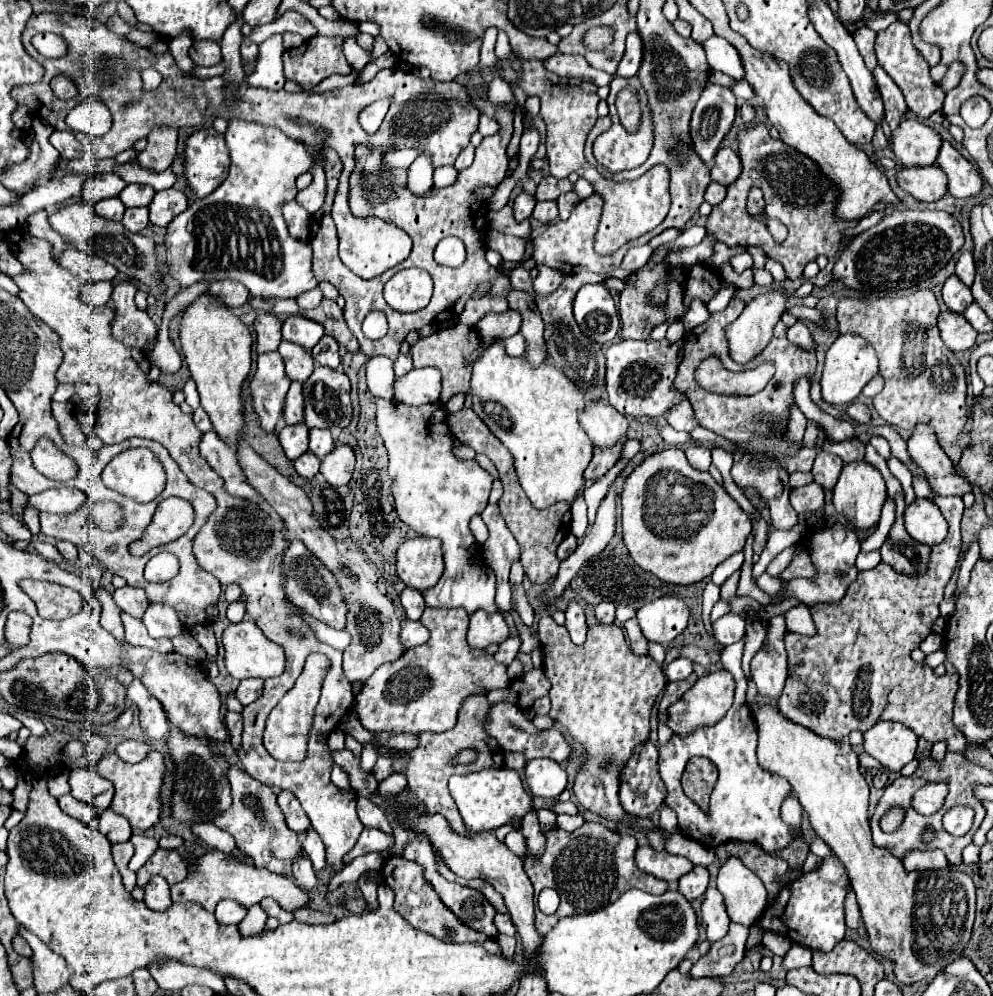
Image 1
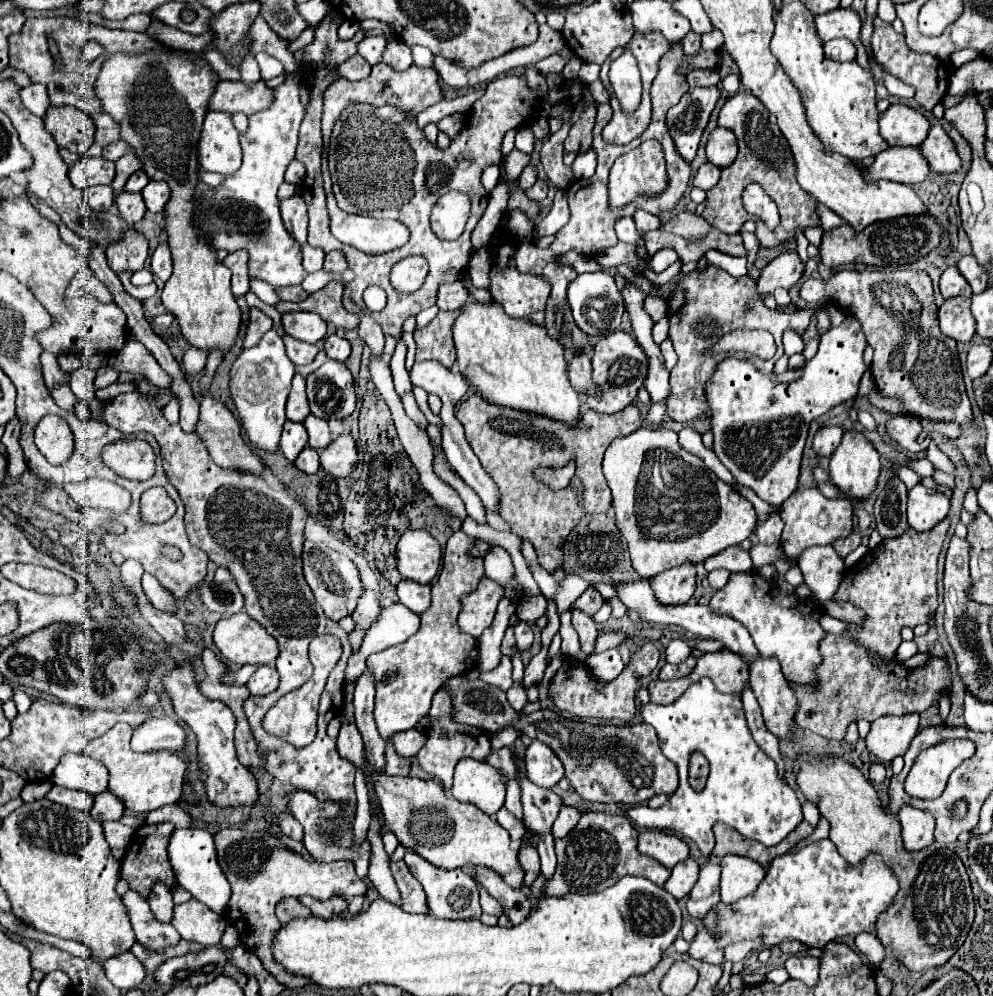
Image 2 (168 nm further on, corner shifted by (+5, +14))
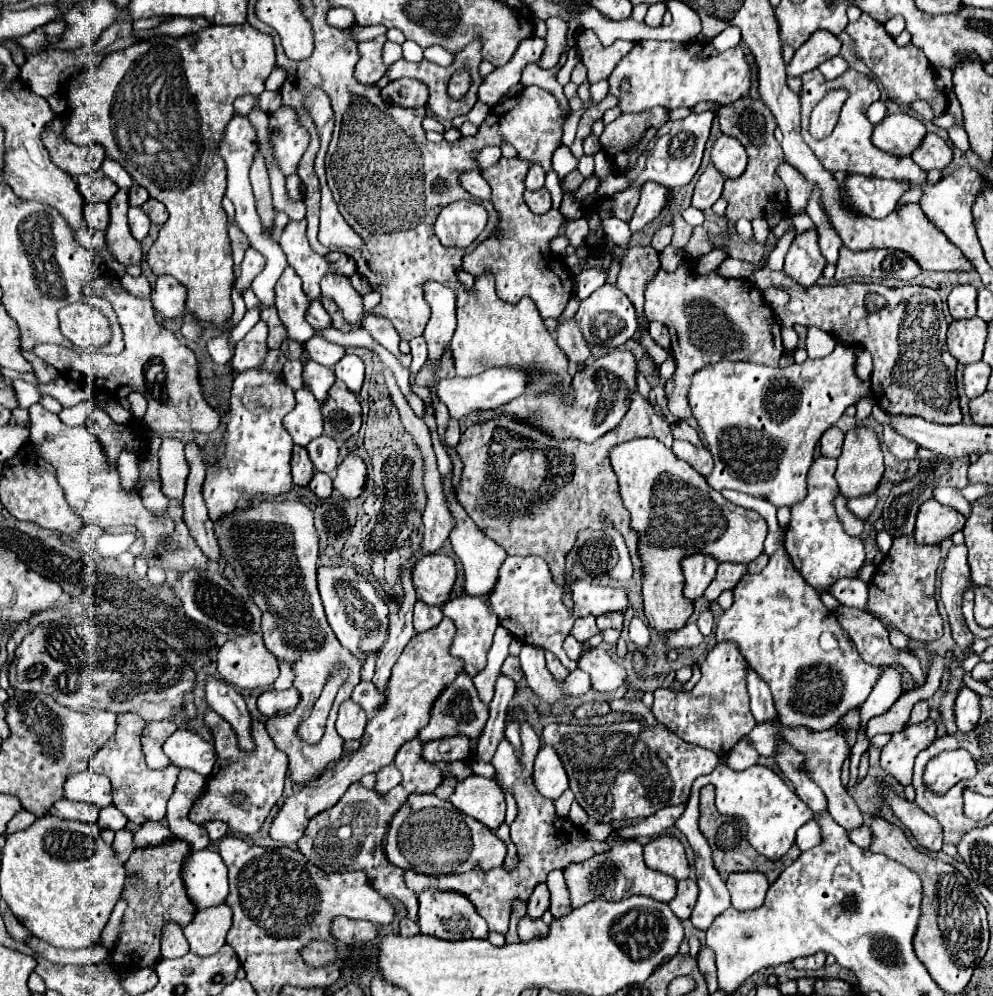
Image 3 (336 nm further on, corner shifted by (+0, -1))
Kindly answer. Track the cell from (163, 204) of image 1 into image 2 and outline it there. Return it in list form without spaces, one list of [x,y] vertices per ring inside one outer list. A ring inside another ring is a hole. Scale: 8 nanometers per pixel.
[[[149,182],[145,188],[143,188],[143,200],[145,200],[145,206],[149,212],[161,212],[171,196],[171,190],[165,182]]]

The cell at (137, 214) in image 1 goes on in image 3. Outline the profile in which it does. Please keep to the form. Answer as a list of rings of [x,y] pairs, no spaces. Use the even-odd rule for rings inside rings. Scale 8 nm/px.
[[[132,207],[132,209],[128,211],[128,223],[130,223],[130,231],[132,231],[134,239],[142,241],[142,239],[148,235],[150,219],[148,219],[148,215],[146,215],[142,209]]]

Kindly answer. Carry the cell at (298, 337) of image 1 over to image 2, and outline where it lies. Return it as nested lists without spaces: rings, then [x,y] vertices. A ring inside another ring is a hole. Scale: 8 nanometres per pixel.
[[[311,312],[283,314],[283,328],[289,336],[309,344],[319,344],[327,336],[327,322]]]

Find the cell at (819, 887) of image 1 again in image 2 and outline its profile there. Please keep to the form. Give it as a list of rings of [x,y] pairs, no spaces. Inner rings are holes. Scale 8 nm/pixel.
[[[819,840],[819,842],[809,842],[807,846],[801,846],[795,852],[775,858],[765,878],[761,880],[759,888],[753,894],[733,904],[725,904],[725,902],[715,904],[705,914],[703,926],[711,932],[711,936],[715,936],[719,948],[725,948],[741,940],[755,940],[755,938],[763,940],[763,948],[773,948],[787,940],[803,942],[809,948],[823,948],[833,940],[841,940],[847,936],[855,938],[861,932],[875,934],[875,922],[879,914],[883,914],[889,908],[897,892],[899,892],[899,882],[893,870],[885,864],[885,860],[879,854],[869,854],[861,864],[851,866],[835,850],[831,840]]]

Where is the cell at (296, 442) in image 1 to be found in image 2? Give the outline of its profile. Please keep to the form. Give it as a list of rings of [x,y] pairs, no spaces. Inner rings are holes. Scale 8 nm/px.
[[[287,420],[285,428],[283,428],[283,436],[281,436],[281,452],[283,452],[283,456],[289,462],[293,462],[305,446],[307,446],[307,430],[305,430],[305,426]]]

